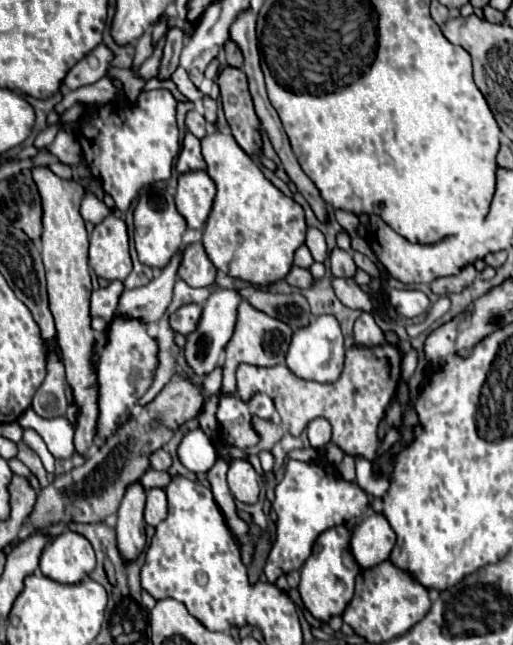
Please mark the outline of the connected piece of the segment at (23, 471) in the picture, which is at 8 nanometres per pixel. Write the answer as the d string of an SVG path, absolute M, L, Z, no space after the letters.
M14 457L14 459L10 459L10 461L8 461L8 465L10 465L10 469L12 469L16 475L24 477L24 479L30 483L30 487L32 487L32 489L36 489L36 491L40 489L36 475L34 475L34 473L32 473L32 471L30 471L30 469L24 465L24 463L20 463L20 461Z

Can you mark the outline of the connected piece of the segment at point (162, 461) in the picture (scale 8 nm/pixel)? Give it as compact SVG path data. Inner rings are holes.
M158 449L150 455L150 467L156 471L166 471L170 467L170 463L172 463L172 459L166 453L166 449Z

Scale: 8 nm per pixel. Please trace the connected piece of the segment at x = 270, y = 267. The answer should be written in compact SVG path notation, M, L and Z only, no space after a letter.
M210 131L202 139L202 155L206 173L216 183L214 205L202 237L208 259L218 271L256 285L282 281L292 267L296 247L306 239L304 209L266 179L232 135Z

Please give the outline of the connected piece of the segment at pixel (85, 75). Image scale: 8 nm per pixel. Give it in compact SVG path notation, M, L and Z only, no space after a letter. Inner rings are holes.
M98 45L94 47L86 57L82 57L64 77L64 85L68 89L78 89L84 85L92 85L98 79L102 79L108 71L108 63L112 61L112 53L106 45Z

